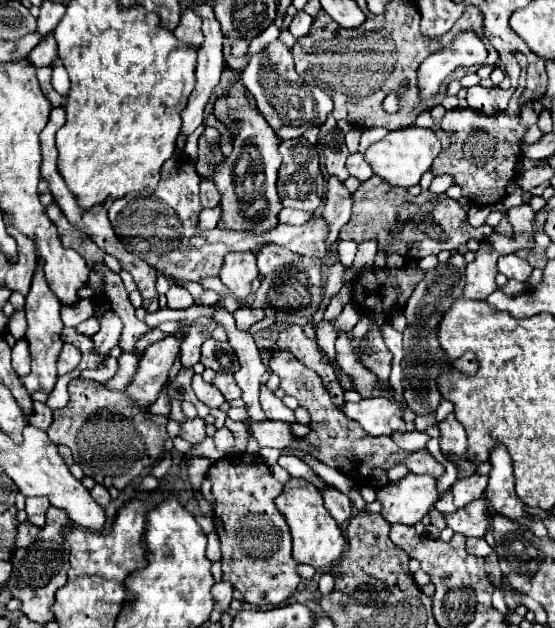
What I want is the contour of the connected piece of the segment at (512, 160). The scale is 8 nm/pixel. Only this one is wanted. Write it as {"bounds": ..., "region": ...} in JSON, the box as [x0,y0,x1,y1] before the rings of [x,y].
{"bounds":[432,109,522,205],"region":[[[470,109],[446,111],[444,119],[440,121],[440,127],[450,135],[452,143],[450,143],[450,147],[446,151],[442,151],[434,159],[432,173],[434,175],[440,175],[440,173],[452,175],[454,183],[462,189],[462,195],[466,199],[470,199],[472,203],[492,205],[492,203],[502,201],[508,195],[506,187],[518,175],[518,159],[520,159],[518,141],[522,137],[516,137],[516,133],[512,133],[512,129],[502,131],[502,137],[492,135],[494,127],[478,129],[478,125],[482,125],[480,123],[482,117],[478,117],[478,115],[480,113],[474,113]]]}

